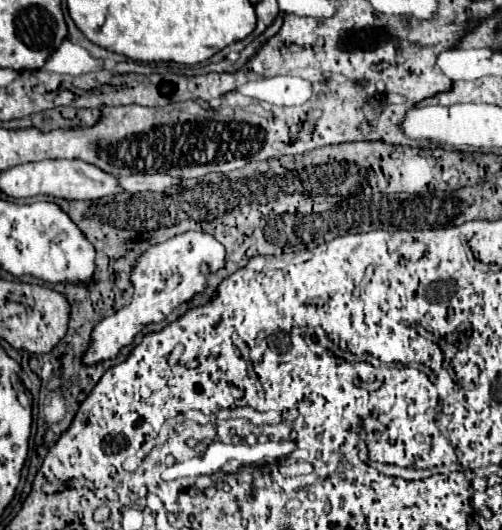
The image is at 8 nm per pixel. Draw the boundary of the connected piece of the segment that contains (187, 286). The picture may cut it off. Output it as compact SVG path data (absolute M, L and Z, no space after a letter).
M188 231L150 247L134 267L134 299L130 305L116 311L112 317L100 321L90 335L90 345L82 357L86 367L92 367L106 359L116 359L122 347L134 343L140 329L150 323L162 323L172 309L194 299L194 295L206 291L206 275L202 275L202 263L206 263L208 273L216 273L226 265L226 249L220 241L202 231Z

